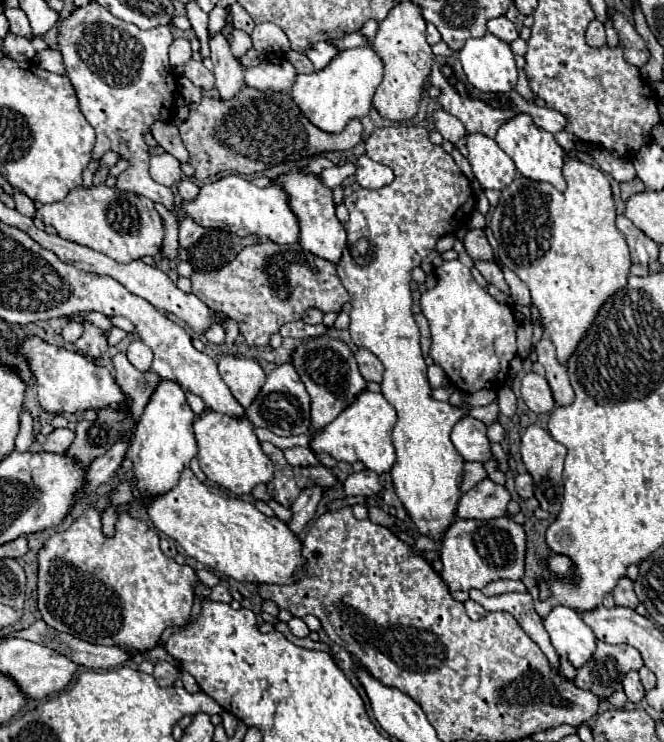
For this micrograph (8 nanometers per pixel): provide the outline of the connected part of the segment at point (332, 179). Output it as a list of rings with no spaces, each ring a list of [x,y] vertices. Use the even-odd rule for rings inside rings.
[[[347,162],[345,166],[333,166],[333,168],[327,168],[321,172],[321,178],[325,182],[325,186],[329,188],[335,188],[339,186],[347,176],[351,176],[357,170],[357,166],[353,162]]]

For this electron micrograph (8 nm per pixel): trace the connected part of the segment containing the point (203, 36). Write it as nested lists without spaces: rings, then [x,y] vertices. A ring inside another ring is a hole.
[[[189,2],[189,4],[185,6],[185,10],[187,10],[189,22],[191,22],[197,38],[201,40],[201,58],[209,58],[209,44],[207,44],[207,38],[209,38],[207,20],[209,20],[209,16],[207,16],[203,10],[199,10],[199,6],[197,6],[195,2]]]

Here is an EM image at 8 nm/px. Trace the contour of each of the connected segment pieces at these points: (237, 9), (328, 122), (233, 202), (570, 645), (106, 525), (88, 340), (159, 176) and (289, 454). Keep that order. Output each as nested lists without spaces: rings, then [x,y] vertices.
[[[233,4],[231,6],[231,16],[233,16],[233,26],[243,30],[245,34],[251,34],[253,28],[255,28],[255,22],[251,20],[251,16],[243,10],[241,4]]]
[[[357,46],[341,50],[329,66],[319,72],[299,74],[295,86],[291,88],[293,100],[299,104],[301,112],[325,132],[341,132],[351,118],[363,118],[373,108],[375,88],[383,78],[383,60],[375,54],[373,46]]]
[[[239,174],[223,176],[215,182],[207,182],[201,186],[195,200],[181,202],[173,206],[173,216],[185,218],[191,216],[193,222],[199,222],[203,228],[223,228],[233,226],[239,236],[267,236],[277,244],[293,244],[299,238],[299,222],[287,204],[287,196],[281,186],[271,184],[267,188],[257,188],[253,182]]]
[[[555,606],[543,618],[543,626],[551,636],[557,654],[565,654],[575,668],[583,666],[595,650],[595,634],[581,620],[579,612],[569,606]]]
[[[113,506],[103,512],[103,532],[105,532],[107,536],[113,536],[113,524],[115,524],[115,520],[117,520],[115,514],[117,514],[117,510],[115,510]]]
[[[83,320],[83,326],[85,326],[85,334],[75,342],[75,346],[77,346],[85,356],[89,356],[91,360],[95,360],[95,358],[99,358],[99,356],[109,348],[109,344],[107,344],[107,334],[105,334],[101,328],[97,328],[95,324],[87,322],[87,320]]]
[[[159,154],[151,158],[151,166],[149,166],[149,174],[155,182],[163,184],[163,186],[173,186],[183,178],[183,172],[179,168],[179,160],[171,154]]]
[[[295,446],[295,448],[287,448],[285,450],[285,458],[291,466],[315,466],[319,464],[315,454],[307,448],[301,448],[301,446]]]

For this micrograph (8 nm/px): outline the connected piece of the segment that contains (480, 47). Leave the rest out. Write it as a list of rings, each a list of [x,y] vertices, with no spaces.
[[[493,34],[469,38],[459,50],[467,80],[481,92],[509,92],[517,84],[515,56],[507,42]]]

